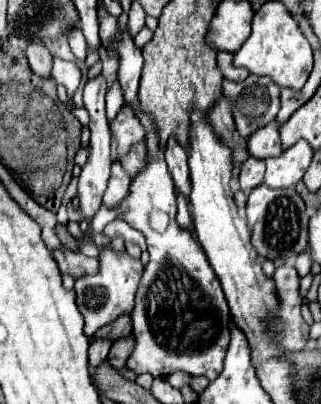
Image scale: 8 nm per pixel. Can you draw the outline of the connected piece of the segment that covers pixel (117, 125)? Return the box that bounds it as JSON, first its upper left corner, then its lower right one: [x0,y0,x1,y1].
[110,105,146,163]

